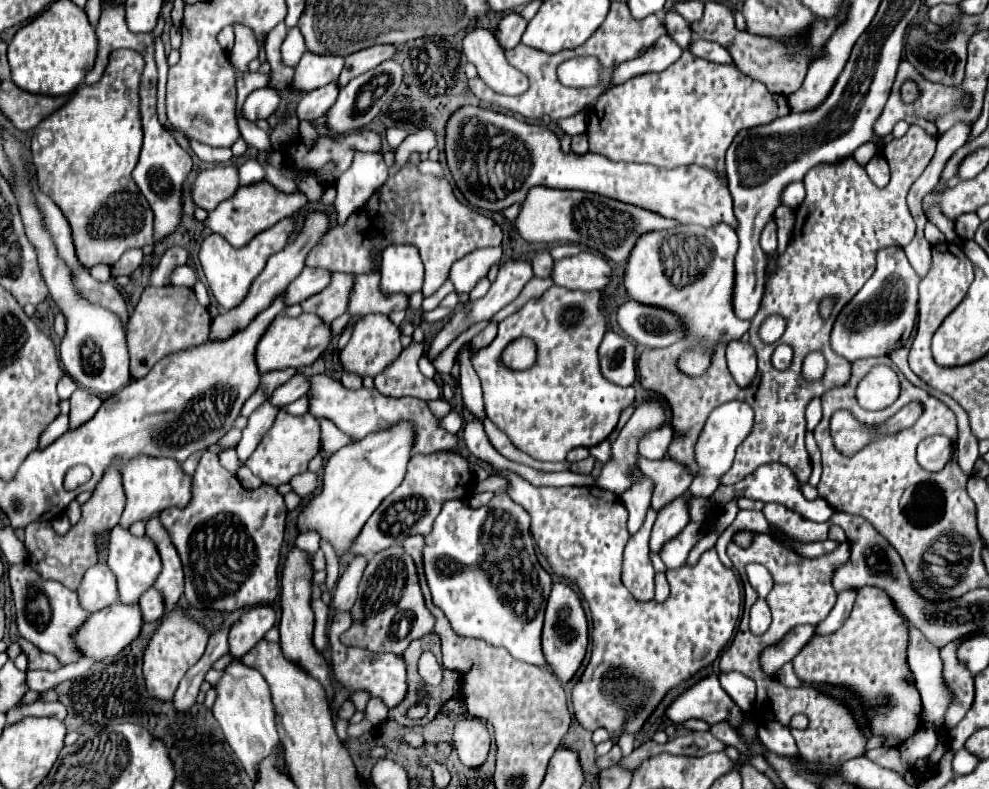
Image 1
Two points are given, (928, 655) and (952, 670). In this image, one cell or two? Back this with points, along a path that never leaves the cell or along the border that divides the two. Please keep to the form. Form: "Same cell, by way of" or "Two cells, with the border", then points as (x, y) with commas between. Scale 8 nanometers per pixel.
Two cells, with the border (941, 650), (943, 678), (945, 678), (945, 684), (955, 693), (953, 703), (948, 709), (946, 728)

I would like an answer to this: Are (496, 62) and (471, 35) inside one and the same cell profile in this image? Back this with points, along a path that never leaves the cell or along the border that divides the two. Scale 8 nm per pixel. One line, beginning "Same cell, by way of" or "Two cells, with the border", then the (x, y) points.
Same cell, by way of (483, 45)

